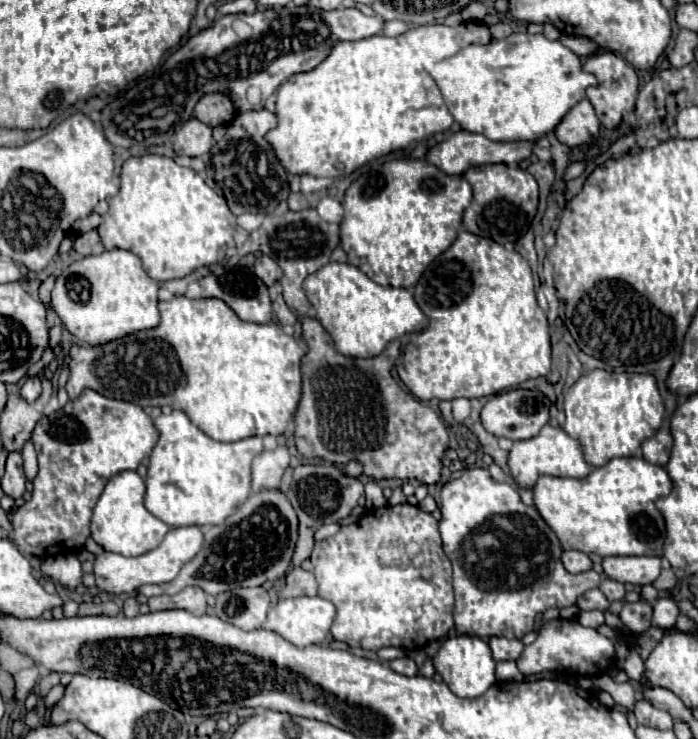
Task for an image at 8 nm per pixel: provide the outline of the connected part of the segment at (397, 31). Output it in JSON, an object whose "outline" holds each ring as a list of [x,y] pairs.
{"outline":[[[390,20],[390,22],[386,22],[386,24],[384,24],[382,34],[384,34],[384,36],[400,36],[400,34],[404,34],[408,28],[410,28],[410,26],[408,26],[406,22]]]}

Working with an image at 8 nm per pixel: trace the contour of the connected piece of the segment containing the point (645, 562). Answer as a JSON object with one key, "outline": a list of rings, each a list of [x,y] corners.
{"outline":[[[610,556],[602,560],[604,574],[622,584],[652,584],[660,574],[660,558],[654,556]]]}

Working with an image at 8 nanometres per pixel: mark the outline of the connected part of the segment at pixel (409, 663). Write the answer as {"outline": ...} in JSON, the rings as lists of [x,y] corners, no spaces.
{"outline":[[[394,658],[388,662],[390,668],[394,668],[394,672],[402,672],[404,676],[414,676],[418,670],[416,670],[416,664],[412,658]]]}

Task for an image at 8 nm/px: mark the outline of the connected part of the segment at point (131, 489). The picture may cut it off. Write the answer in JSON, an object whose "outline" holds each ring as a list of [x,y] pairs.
{"outline":[[[132,472],[116,474],[104,488],[98,504],[94,508],[90,532],[96,544],[100,544],[106,552],[116,552],[122,556],[140,556],[154,550],[168,532],[168,526],[152,516],[144,508],[144,480]]]}

